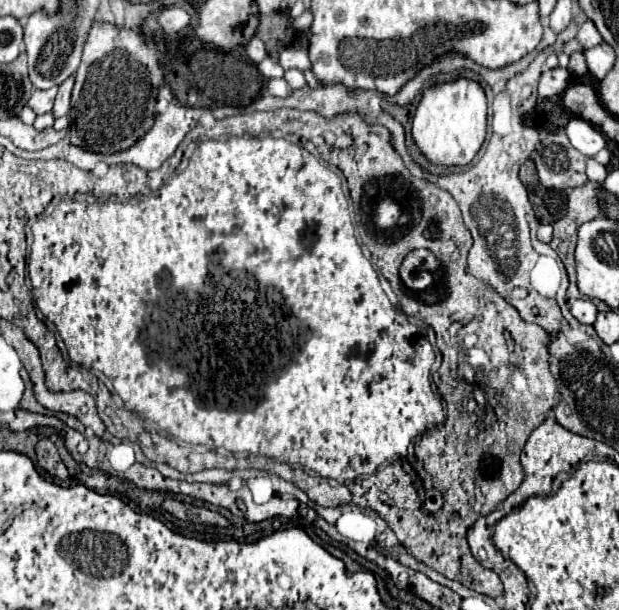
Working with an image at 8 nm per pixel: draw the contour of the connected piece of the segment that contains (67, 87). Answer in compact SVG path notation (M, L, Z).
M71 75L65 83L59 85L59 93L55 99L55 107L53 107L53 115L55 117L63 117L69 113L71 109L71 91L73 91L73 83L75 83L75 75Z

